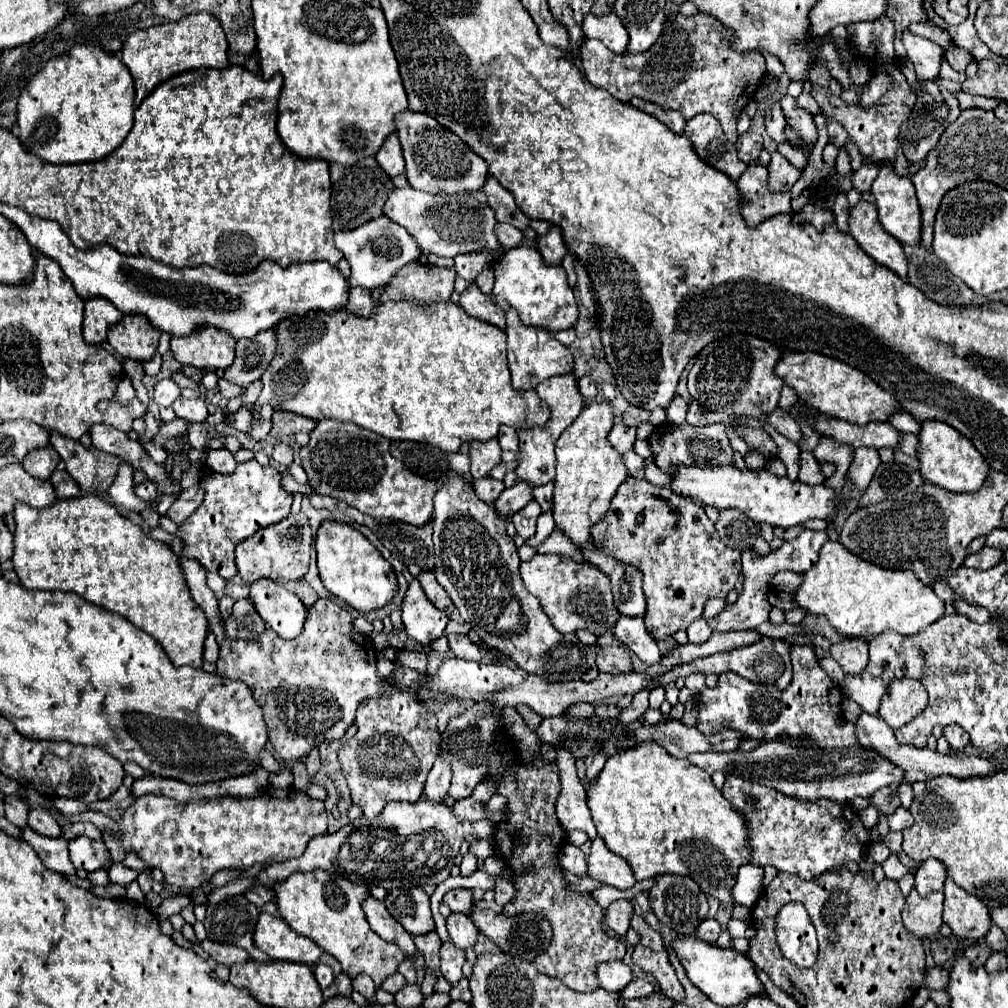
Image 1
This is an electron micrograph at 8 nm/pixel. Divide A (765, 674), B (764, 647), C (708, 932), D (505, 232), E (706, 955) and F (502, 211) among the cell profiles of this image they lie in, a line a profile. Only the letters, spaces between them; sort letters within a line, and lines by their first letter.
A B
C
D
E
F

